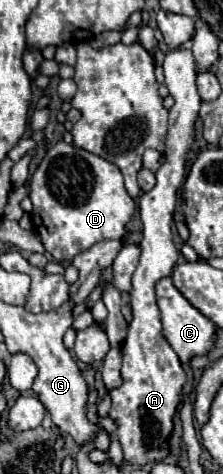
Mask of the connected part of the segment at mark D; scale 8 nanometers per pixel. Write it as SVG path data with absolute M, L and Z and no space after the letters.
M65 141L47 149L33 173L29 197L33 201L33 229L41 235L47 253L61 263L69 263L77 253L91 249L95 243L121 239L137 209L115 163Z

